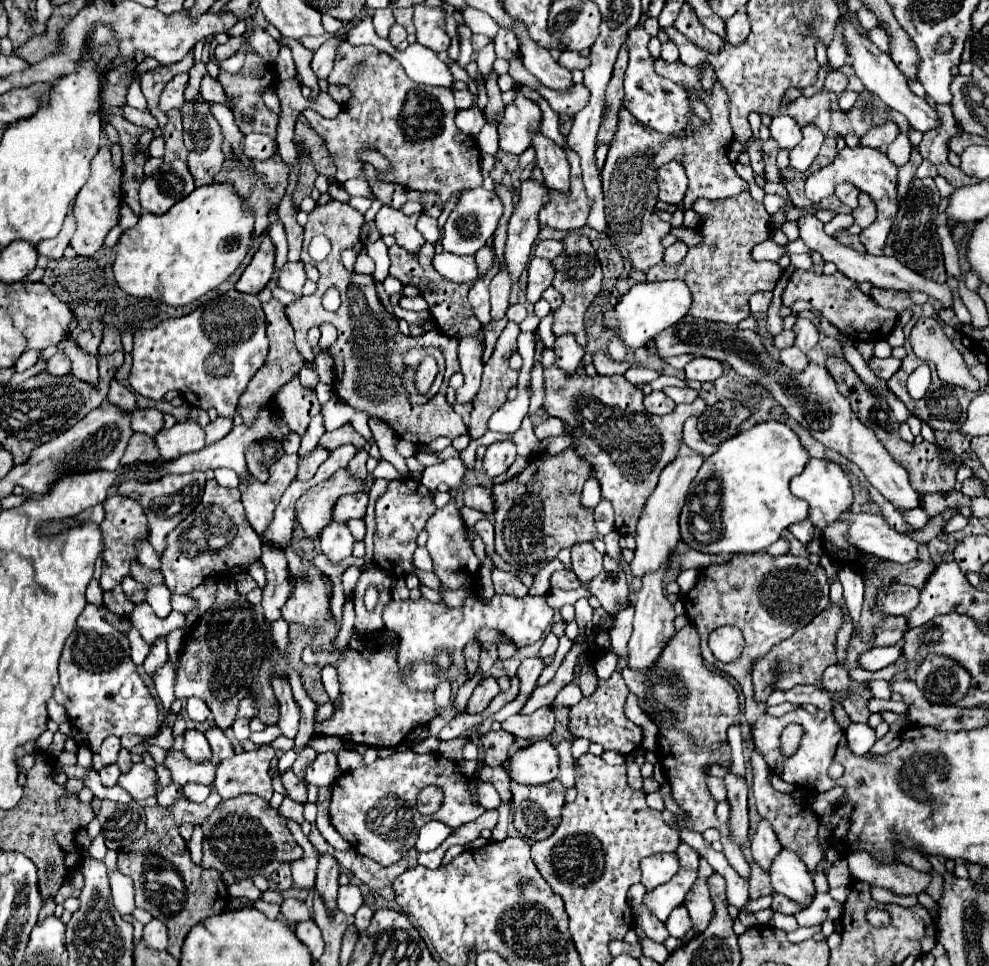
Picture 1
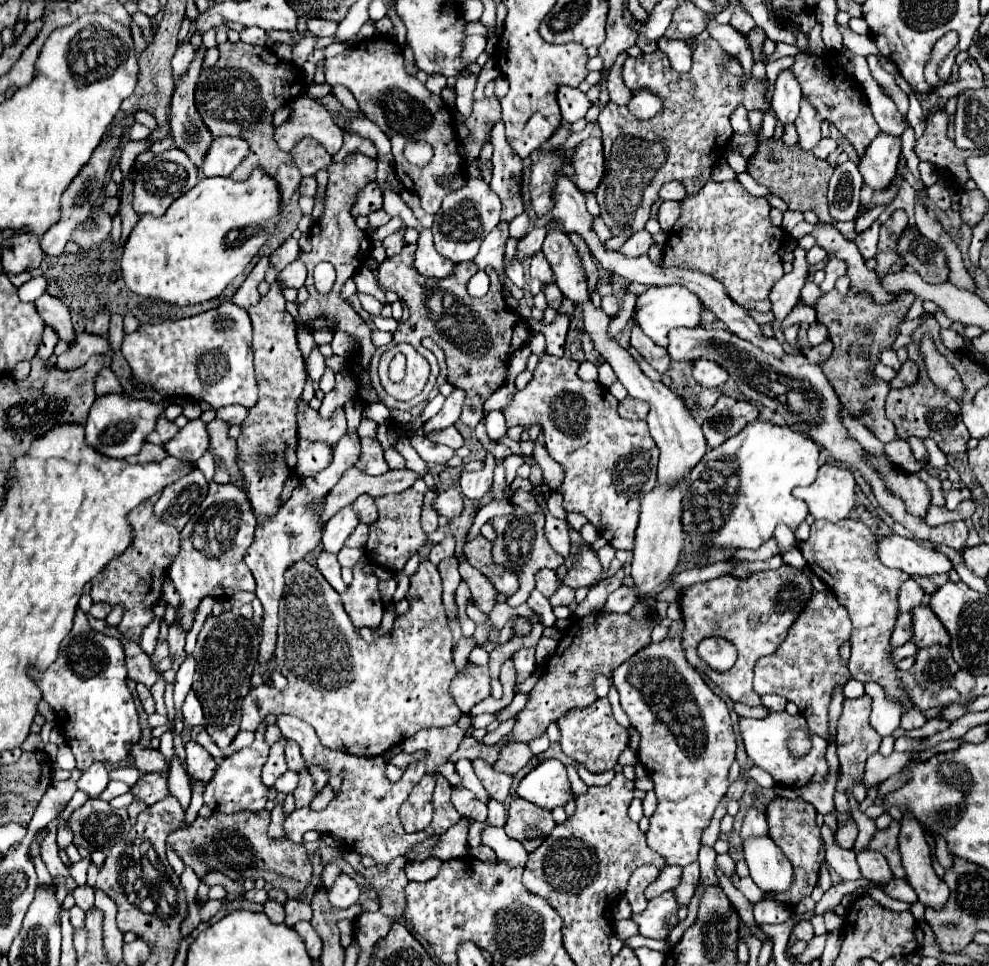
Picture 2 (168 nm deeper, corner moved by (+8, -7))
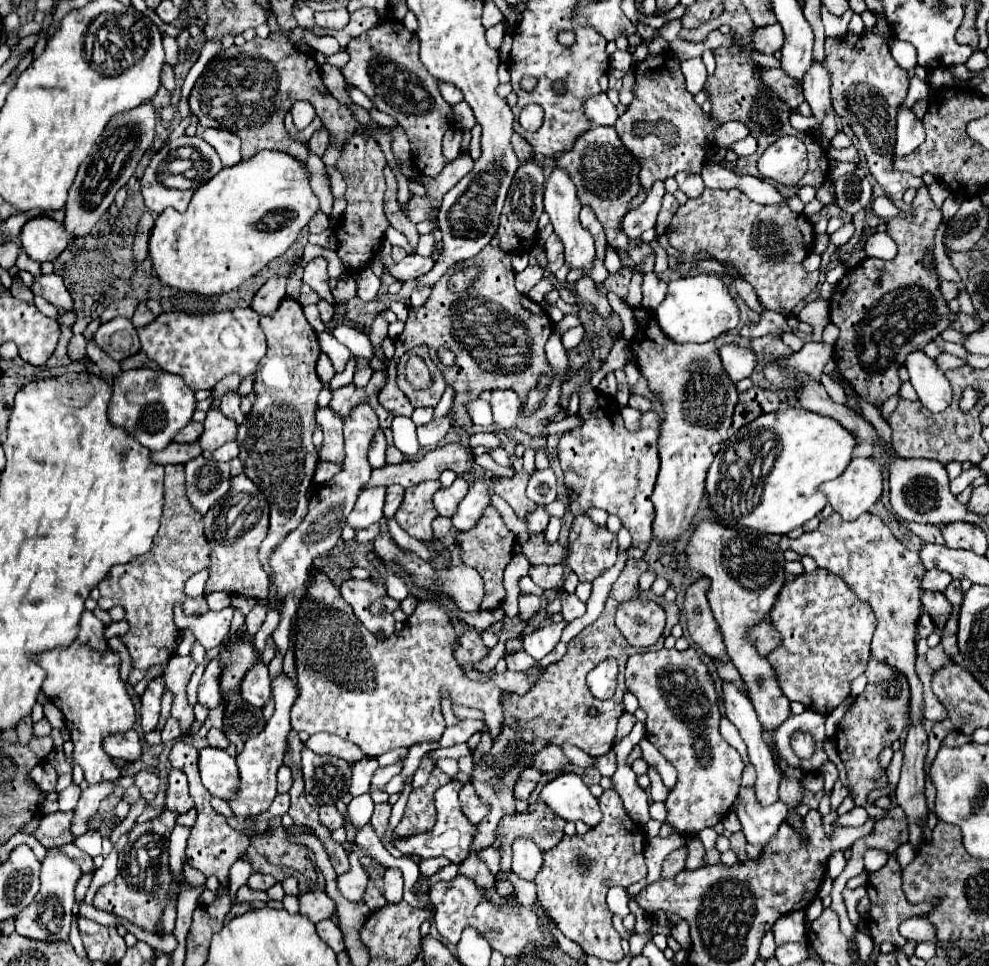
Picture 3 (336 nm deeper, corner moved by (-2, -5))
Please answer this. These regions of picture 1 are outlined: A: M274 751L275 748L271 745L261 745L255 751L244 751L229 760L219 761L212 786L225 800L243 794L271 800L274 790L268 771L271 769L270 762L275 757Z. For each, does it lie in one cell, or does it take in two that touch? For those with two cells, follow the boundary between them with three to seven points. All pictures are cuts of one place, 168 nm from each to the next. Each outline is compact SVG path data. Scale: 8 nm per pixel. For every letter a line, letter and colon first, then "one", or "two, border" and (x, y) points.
A: one

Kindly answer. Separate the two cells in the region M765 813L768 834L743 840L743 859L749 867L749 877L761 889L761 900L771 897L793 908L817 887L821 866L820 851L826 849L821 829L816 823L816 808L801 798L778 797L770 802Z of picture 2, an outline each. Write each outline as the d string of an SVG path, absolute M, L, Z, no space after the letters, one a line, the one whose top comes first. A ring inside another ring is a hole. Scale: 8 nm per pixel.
M778 797L770 802L765 809L766 820L768 822L769 837L772 838L774 844L786 855L788 861L792 863L793 881L787 891L779 893L763 892L761 900L776 899L778 903L793 908L798 905L799 901L806 896L810 896L818 883L818 871L820 871L820 851L826 849L825 841L821 836L821 829L816 823L816 808L807 803L804 799L784 799Z
M769 835L743 840L743 855L749 867L749 877L762 893L787 891L792 885L792 863Z

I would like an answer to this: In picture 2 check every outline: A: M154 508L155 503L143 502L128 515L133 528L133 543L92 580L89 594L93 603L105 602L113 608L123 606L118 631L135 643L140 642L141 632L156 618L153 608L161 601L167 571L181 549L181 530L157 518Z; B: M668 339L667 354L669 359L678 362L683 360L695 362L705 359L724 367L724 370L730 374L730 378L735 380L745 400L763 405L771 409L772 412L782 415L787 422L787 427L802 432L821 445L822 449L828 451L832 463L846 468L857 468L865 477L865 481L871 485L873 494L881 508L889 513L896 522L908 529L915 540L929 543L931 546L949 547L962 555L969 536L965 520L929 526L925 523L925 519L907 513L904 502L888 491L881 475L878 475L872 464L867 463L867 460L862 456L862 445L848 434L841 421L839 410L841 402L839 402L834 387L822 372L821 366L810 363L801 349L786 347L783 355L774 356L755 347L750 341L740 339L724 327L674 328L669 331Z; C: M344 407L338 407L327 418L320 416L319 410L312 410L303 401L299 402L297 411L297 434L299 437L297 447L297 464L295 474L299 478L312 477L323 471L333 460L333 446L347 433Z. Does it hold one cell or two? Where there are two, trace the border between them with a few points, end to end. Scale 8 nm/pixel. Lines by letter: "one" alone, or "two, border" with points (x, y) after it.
A: one
B: one
C: two, border (299, 439), (324, 441), (332, 446)

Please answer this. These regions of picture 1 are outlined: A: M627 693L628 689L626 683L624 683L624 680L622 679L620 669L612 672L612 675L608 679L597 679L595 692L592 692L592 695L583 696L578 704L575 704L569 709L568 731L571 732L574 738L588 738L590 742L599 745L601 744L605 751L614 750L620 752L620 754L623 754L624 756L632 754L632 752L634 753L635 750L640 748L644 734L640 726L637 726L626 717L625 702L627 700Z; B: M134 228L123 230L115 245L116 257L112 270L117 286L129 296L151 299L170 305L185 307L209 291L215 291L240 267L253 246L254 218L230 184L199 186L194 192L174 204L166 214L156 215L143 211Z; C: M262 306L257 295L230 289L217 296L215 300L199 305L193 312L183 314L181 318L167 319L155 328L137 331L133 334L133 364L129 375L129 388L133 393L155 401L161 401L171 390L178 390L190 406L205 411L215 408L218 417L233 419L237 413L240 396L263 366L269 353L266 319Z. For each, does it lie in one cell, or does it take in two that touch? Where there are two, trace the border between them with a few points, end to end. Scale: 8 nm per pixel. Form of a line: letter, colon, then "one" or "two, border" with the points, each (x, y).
A: one
B: one
C: one

